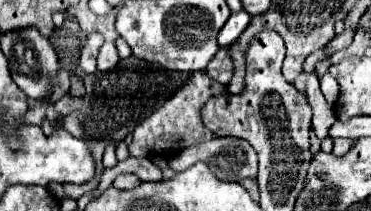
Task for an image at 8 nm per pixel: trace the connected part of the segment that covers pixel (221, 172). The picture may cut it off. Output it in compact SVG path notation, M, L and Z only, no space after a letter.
M212 137L206 143L186 147L170 157L170 167L178 173L196 161L208 163L210 171L224 181L256 177L258 173L258 155L254 147L236 137Z

